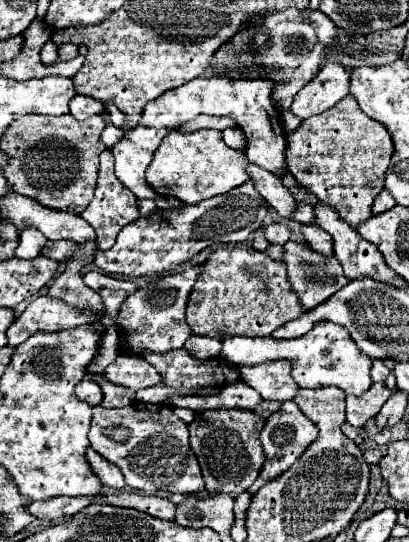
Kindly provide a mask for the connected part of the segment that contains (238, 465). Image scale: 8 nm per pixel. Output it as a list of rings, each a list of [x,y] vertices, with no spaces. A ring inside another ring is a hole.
[[[216,408],[216,410],[204,410],[196,412],[194,420],[188,424],[190,428],[190,448],[194,450],[202,476],[206,482],[208,494],[226,492],[230,496],[240,496],[246,492],[252,482],[258,478],[260,468],[264,464],[264,450],[260,446],[260,432],[264,428],[264,418],[256,416],[252,410],[240,410],[240,408]]]

